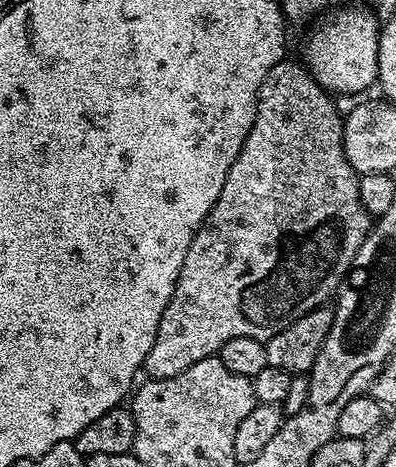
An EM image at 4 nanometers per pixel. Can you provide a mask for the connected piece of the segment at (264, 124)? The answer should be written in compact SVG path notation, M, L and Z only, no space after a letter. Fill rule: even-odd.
M289 62L276 63L267 73L267 77L263 77L263 85L257 94L257 108L251 133L247 133L243 149L239 157L235 157L227 173L227 181L223 181L223 193L219 193L219 201L215 201L212 213L191 241L187 257L183 257L183 269L179 269L175 293L171 293L171 301L167 301L167 309L163 309L155 345L151 345L151 353L147 353L145 358L143 371L150 379L175 377L183 373L183 369L191 369L195 361L216 356L229 338L251 337L264 341L275 337L275 333L287 329L297 318L311 313L318 307L326 306L336 296L341 284L346 282L349 271L353 268L355 253L359 253L359 245L363 245L363 241L370 233L371 216L359 197L361 180L345 156L345 124L342 112L337 112L337 107L333 104L334 96L313 80L308 67L300 62L297 62L298 64Z

